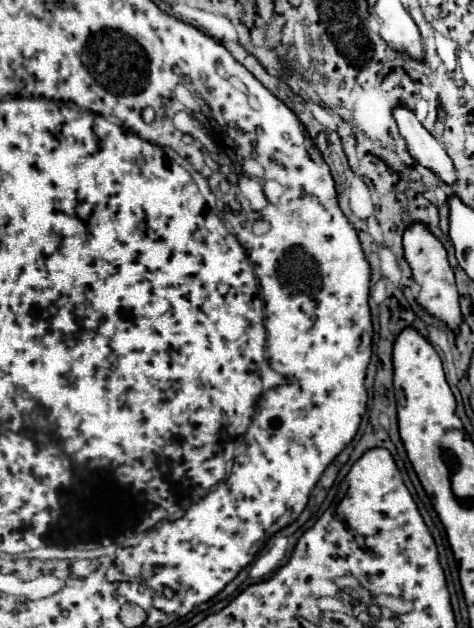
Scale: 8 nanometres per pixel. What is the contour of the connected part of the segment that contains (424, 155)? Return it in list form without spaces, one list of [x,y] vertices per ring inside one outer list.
[[[397,104],[393,118],[397,120],[399,132],[407,142],[409,154],[415,158],[415,162],[431,168],[443,182],[453,184],[455,182],[455,168],[443,146],[431,136],[429,130],[423,128],[423,124],[417,120],[415,112],[411,112],[405,104]]]

